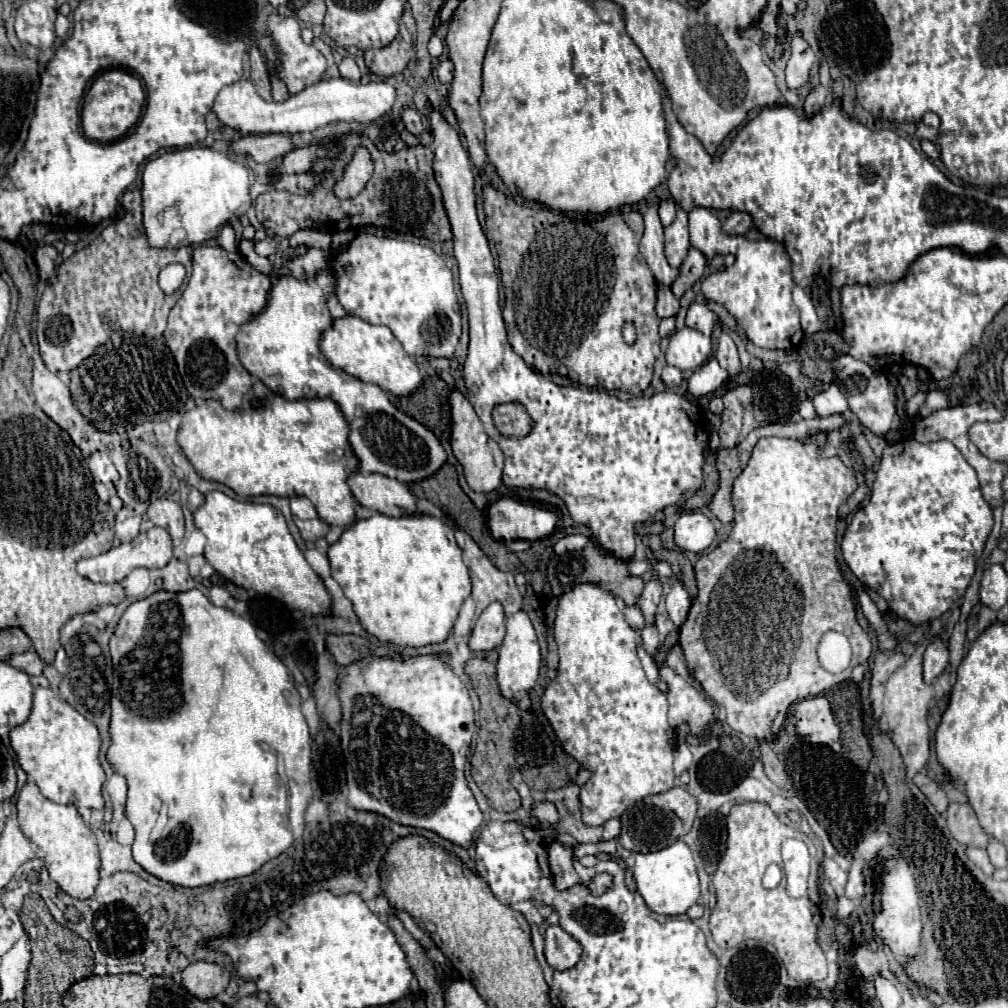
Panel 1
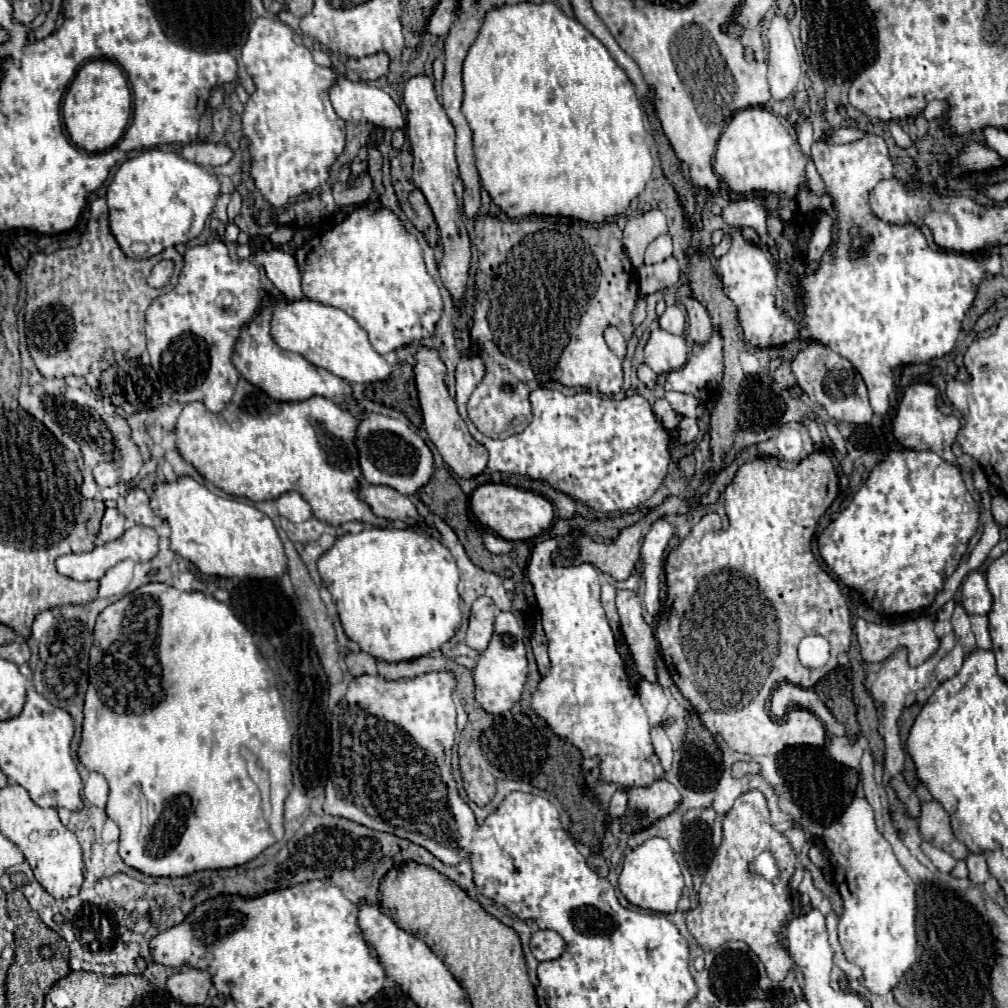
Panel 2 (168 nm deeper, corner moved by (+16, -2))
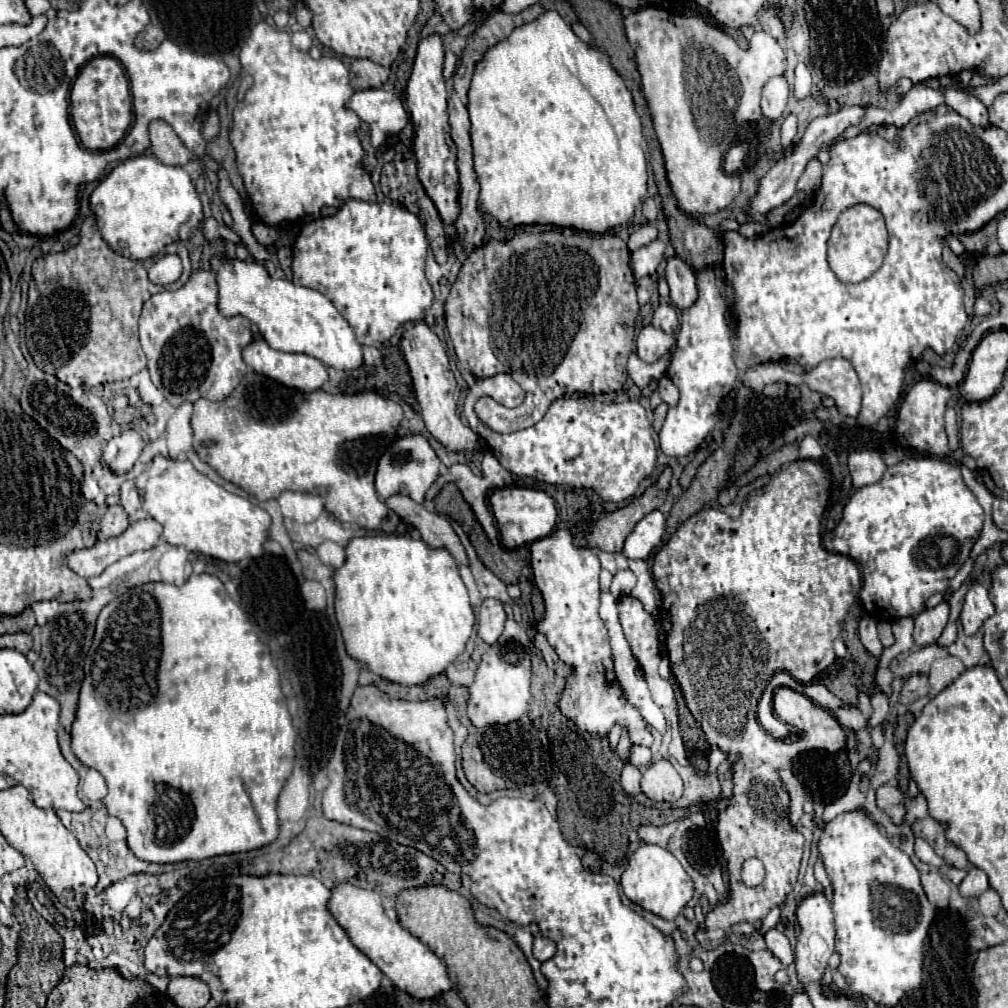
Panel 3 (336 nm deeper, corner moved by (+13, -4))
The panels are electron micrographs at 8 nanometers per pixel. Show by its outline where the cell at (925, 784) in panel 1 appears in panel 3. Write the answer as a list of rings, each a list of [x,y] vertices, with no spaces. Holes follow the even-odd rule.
[[[879,786],[877,790],[877,806],[891,818],[893,824],[903,822],[903,792],[897,786]]]

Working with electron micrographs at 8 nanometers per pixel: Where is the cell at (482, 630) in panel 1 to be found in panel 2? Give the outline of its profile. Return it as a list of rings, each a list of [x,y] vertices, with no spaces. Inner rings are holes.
[[[480,596],[472,604],[472,612],[468,618],[468,632],[466,632],[466,644],[478,652],[482,652],[492,636],[494,630],[494,614],[496,606],[488,596]]]

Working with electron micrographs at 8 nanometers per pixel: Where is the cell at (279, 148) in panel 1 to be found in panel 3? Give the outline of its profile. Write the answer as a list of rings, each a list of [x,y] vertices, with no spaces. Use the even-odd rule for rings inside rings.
[[[153,120],[149,124],[149,140],[153,156],[169,166],[185,166],[193,154],[179,142],[177,134],[165,120]]]

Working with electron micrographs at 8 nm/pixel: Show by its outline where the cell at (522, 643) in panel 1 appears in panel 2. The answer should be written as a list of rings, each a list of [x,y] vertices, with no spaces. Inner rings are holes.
[[[498,612],[494,618],[494,634],[488,644],[488,648],[480,654],[478,664],[474,668],[474,682],[476,682],[476,700],[480,706],[492,714],[508,712],[522,694],[524,682],[528,674],[528,662],[526,662],[526,646],[524,646],[524,634],[518,626],[518,620],[512,612]]]

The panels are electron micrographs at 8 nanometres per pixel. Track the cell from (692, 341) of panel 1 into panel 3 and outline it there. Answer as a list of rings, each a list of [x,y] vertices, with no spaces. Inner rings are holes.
[[[643,326],[637,336],[637,356],[643,362],[655,362],[659,360],[671,346],[675,344],[675,338],[669,334],[663,334],[663,330],[657,330],[653,326]]]

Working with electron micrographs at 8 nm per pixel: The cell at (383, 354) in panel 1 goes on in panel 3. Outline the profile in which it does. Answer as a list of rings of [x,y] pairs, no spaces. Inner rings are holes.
[[[213,256],[211,258],[211,270],[215,272],[217,278],[217,290],[219,290],[219,300],[217,308],[223,316],[245,316],[253,324],[257,324],[261,336],[273,350],[283,350],[283,352],[301,352],[309,354],[313,358],[319,358],[323,364],[339,368],[339,370],[353,370],[361,366],[361,344],[355,340],[355,334],[347,320],[335,310],[329,298],[325,298],[321,292],[313,288],[303,288],[303,286],[293,286],[291,280],[275,280],[269,276],[267,268],[263,262],[243,262],[237,258],[227,258],[227,256]]]

